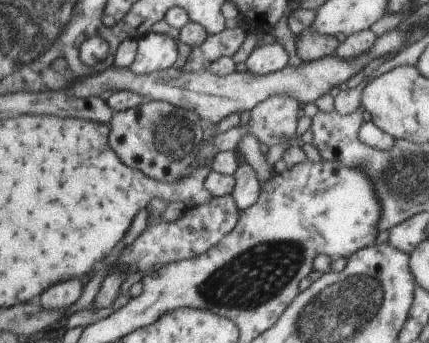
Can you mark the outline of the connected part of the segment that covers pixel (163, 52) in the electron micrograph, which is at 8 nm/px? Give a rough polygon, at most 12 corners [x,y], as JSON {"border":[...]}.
{"border":[[149,32],[138,40],[131,72],[180,64],[175,38]]}

